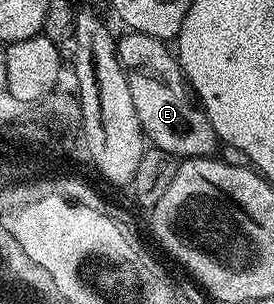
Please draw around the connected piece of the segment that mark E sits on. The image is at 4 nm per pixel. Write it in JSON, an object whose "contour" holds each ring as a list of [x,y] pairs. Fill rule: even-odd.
{"contour":[[[123,31],[123,36],[119,35],[116,40],[116,51],[118,60],[126,71],[128,78],[128,90],[132,93],[132,106],[136,106],[136,114],[142,123],[142,131],[149,143],[155,148],[164,150],[168,154],[179,158],[189,158],[192,156],[214,156],[219,151],[220,141],[214,132],[212,122],[206,116],[206,112],[198,103],[197,96],[194,95],[189,84],[186,83],[186,75],[182,73],[182,68],[178,64],[177,55],[170,52],[165,43],[156,38],[152,38],[143,32]]]}

